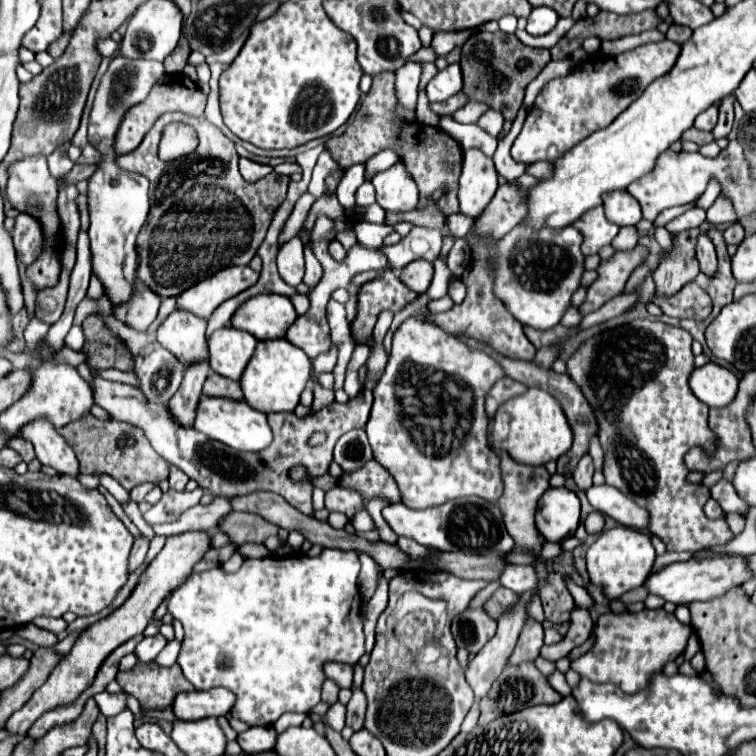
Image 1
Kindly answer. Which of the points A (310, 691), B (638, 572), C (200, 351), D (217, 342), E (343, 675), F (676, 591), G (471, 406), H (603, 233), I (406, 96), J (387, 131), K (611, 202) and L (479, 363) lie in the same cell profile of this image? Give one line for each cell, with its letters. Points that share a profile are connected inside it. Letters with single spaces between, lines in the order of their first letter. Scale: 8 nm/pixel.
A
B
C
D
E
F
G L
H
I
J
K

